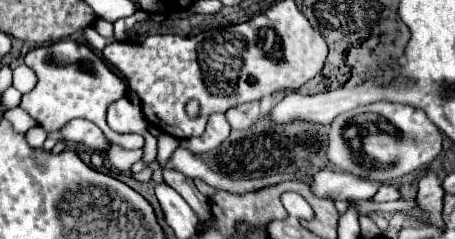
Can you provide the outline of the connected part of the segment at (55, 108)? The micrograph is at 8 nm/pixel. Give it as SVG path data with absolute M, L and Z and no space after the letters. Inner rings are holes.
M60 40L50 46L40 46L28 52L26 66L30 66L36 76L38 84L30 94L22 94L20 108L24 108L46 132L60 132L74 118L84 118L94 122L110 142L126 148L136 150L144 146L144 138L140 134L118 134L110 130L106 124L106 108L110 102L126 96L126 84L120 76L116 76L100 56L92 52L90 46L74 42L74 40Z

